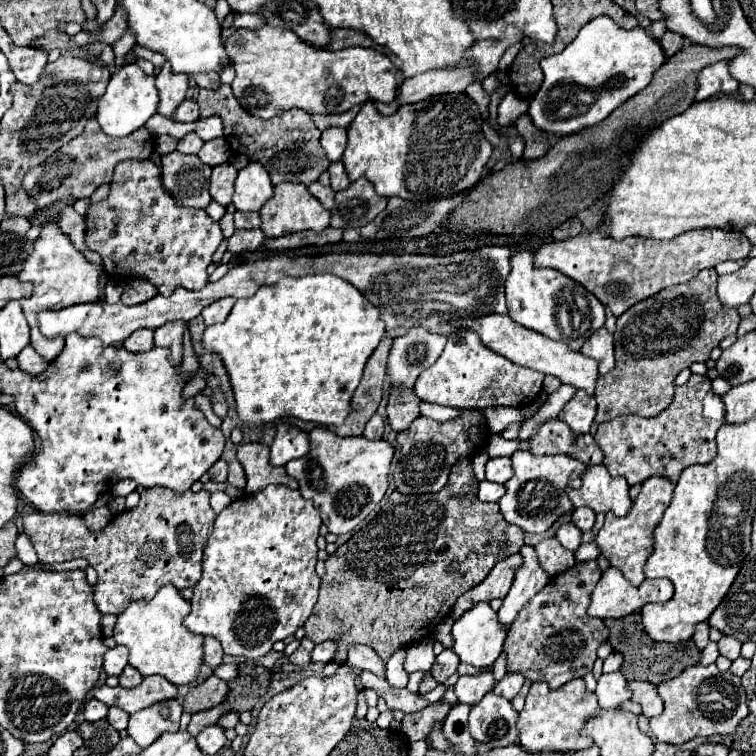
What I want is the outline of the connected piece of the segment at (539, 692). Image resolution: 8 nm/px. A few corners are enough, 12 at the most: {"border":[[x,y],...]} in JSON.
{"border":[[582,678],[534,682],[518,718],[528,752],[588,750],[600,714]]}

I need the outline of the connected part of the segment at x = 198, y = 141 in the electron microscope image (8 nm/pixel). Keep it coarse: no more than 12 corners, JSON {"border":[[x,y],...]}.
{"border":[[188,132],[178,142],[178,152],[198,154],[202,138],[196,132]]}

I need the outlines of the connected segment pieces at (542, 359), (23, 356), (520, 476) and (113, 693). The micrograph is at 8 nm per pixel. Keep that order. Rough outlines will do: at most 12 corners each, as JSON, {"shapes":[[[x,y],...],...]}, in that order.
{"shapes":[[[492,313],[462,320],[518,366],[594,394],[596,360]],[[32,346],[18,354],[18,368],[32,376],[48,368]],[[518,450],[498,502],[510,524],[546,532],[572,512],[584,464]],[[144,676],[136,688],[104,684],[94,696],[128,714],[176,698],[176,686]]]}

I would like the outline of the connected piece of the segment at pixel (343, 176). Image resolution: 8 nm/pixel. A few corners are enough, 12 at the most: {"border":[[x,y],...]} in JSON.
{"border":[[342,162],[330,164],[330,186],[336,192],[350,186]]}

